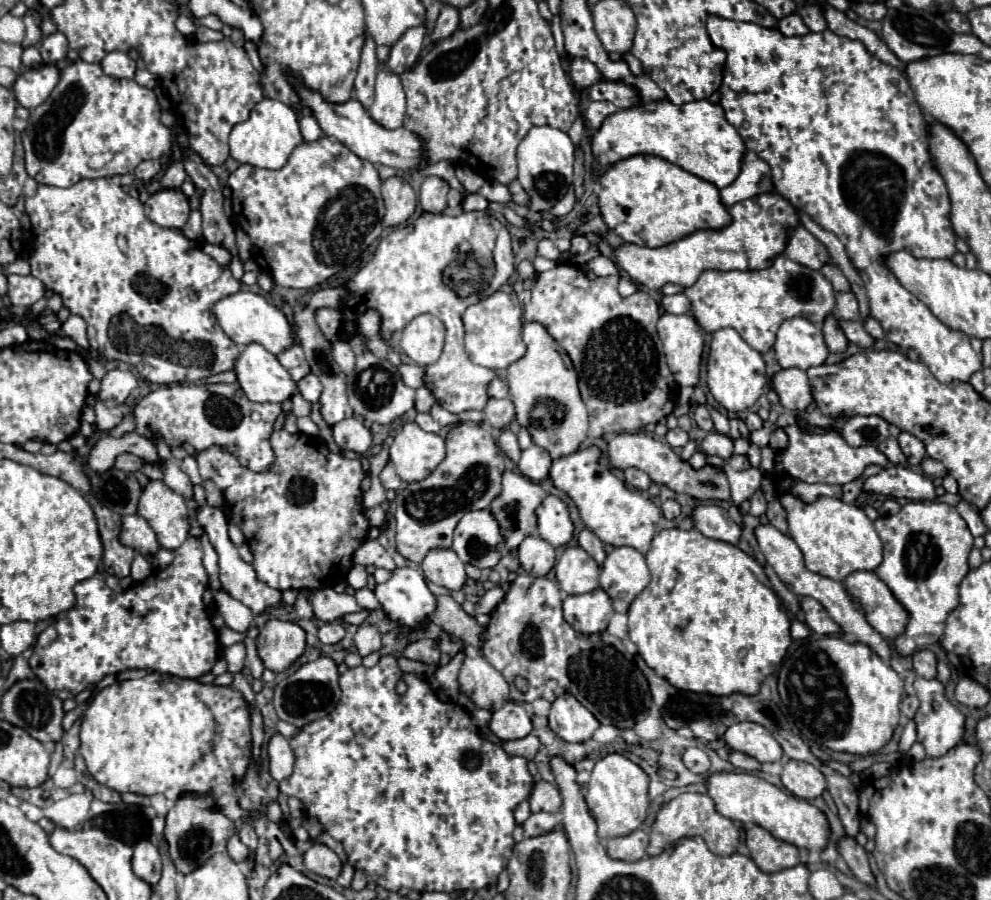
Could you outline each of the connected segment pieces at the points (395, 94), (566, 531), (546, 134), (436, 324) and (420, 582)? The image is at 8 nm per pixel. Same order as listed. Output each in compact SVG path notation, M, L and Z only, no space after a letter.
M380 68L376 78L376 96L368 114L384 128L400 128L406 112L406 98L400 78L386 68Z
M546 496L536 508L540 538L552 546L564 546L572 538L572 520L566 504L556 496Z
M534 126L518 146L518 180L530 196L528 208L532 212L550 212L552 206L564 198L572 184L574 166L574 144L566 132L552 126Z
M420 314L402 330L400 346L420 366L434 364L444 346L444 324L432 314Z
M396 568L388 582L376 584L374 594L392 620L410 628L424 624L436 606L424 576L414 568Z

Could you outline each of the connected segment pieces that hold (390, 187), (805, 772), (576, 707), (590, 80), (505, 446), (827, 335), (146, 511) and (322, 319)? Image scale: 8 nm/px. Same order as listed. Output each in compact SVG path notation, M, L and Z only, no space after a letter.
M392 176L382 182L382 198L386 204L384 226L400 226L404 224L416 210L416 194L412 186L400 176Z
M790 760L784 764L782 784L798 798L814 800L826 790L826 780L818 768L808 762Z
M562 694L552 702L548 722L550 728L566 742L586 742L600 726L572 694Z
M572 58L568 64L568 74L576 88L586 88L586 86L592 86L594 82L602 80L600 70L586 58Z
M502 430L500 438L498 438L498 448L512 460L512 462L518 462L520 458L520 446L518 446L518 440L516 440L516 434L512 430Z
M830 314L822 326L822 332L824 332L824 340L826 340L826 346L832 354L838 354L838 352L844 352L848 348L848 340L844 336L844 332L840 330L838 326L838 320Z
M162 480L146 484L140 496L138 514L152 526L162 548L176 550L188 536L190 522L184 496L176 494Z
M332 308L316 310L316 322L318 322L322 334L330 342L338 340L338 328L340 328L340 312L338 310L332 310Z

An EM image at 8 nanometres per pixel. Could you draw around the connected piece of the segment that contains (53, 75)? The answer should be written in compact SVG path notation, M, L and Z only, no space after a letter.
M44 64L40 68L26 70L24 74L18 76L18 80L12 86L18 104L28 110L34 110L48 98L48 94L54 90L58 78L60 78L60 70L56 66Z

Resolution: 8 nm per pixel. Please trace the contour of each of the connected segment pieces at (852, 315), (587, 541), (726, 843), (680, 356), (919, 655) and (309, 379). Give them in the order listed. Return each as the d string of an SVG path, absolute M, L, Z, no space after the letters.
M838 292L836 294L836 308L844 320L860 320L858 302L852 292Z
M584 528L584 530L578 534L578 544L580 544L598 564L604 562L606 554L604 554L604 550L602 550L602 542L600 542L588 528Z
M680 794L668 804L662 806L662 810L656 816L656 822L652 824L650 830L650 844L648 844L648 854L656 856L660 854L668 844L688 838L688 836L702 836L708 848L718 854L718 856L728 856L734 854L740 842L740 830L734 826L732 820L724 818L714 810L714 802L708 794Z
M662 314L658 334L666 362L680 386L696 386L700 380L704 338L698 322L690 314Z
M922 648L922 650L914 652L912 658L914 658L914 670L918 676L922 676L922 678L934 678L936 676L936 656L930 650Z
M308 374L304 376L300 382L298 382L298 392L304 396L304 400L308 402L318 402L320 400L320 380L314 376L314 374Z

